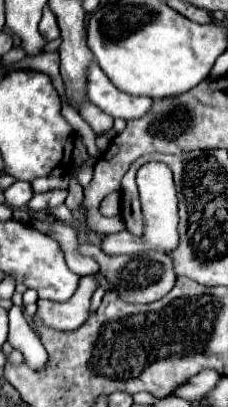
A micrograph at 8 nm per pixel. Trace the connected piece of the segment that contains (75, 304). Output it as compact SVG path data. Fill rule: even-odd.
M82 276L76 294L66 302L38 300L38 316L54 330L74 330L90 316L90 300L98 288L98 276Z

